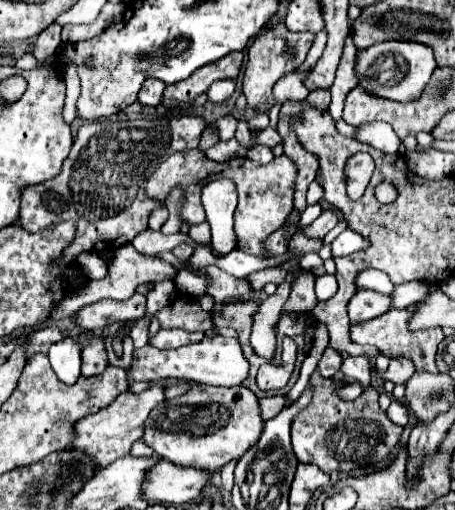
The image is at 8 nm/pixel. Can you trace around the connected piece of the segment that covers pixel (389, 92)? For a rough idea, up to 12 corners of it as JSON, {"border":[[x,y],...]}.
{"border":[[412,41],[358,51],[358,87],[400,103],[420,97],[436,61]]}

